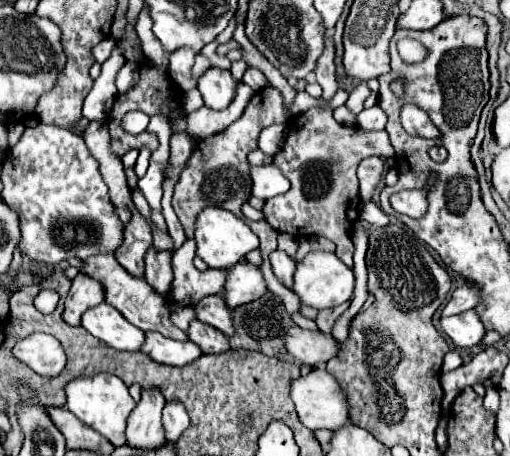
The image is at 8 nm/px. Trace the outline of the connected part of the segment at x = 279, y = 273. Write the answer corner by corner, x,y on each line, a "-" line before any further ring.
274,250
274,252
270,254
270,264
272,264
274,276
276,276
284,286
290,288
290,286
292,286
292,274
294,274
294,270
296,270
294,260
292,260
286,252

